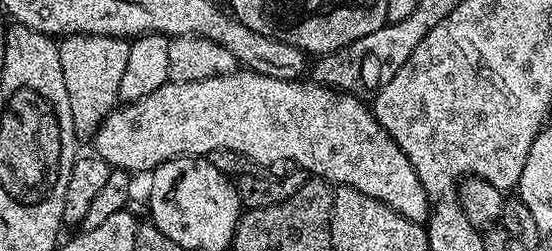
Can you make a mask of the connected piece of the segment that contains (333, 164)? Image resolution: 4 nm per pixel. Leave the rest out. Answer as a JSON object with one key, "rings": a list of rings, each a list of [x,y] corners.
{"rings":[[[236,71],[213,79],[200,81],[168,80],[149,95],[136,101],[128,101],[112,109],[95,133],[94,152],[102,161],[108,161],[116,169],[126,169],[128,174],[150,174],[161,163],[178,157],[203,157],[214,149],[228,149],[247,157],[256,166],[275,165],[278,161],[292,161],[311,177],[322,177],[332,186],[348,185],[369,199],[385,203],[405,219],[426,222],[431,216],[431,200],[427,198],[413,163],[397,147],[394,139],[375,118],[372,106],[366,100],[350,93],[340,93],[326,85],[300,79],[286,81],[269,75]]]}

